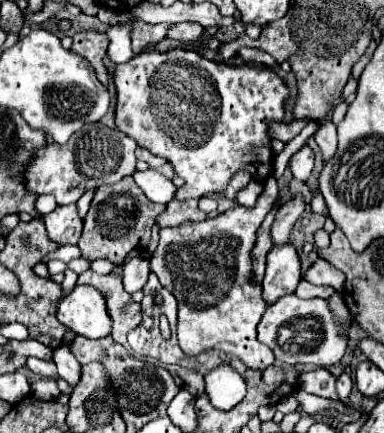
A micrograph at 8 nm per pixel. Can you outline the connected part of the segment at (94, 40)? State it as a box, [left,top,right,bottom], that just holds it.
[73,31,109,85]

